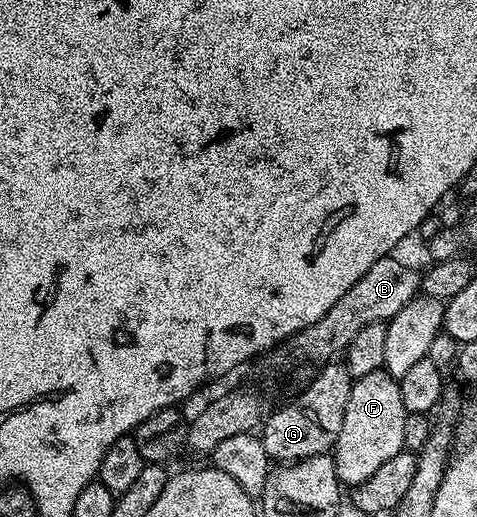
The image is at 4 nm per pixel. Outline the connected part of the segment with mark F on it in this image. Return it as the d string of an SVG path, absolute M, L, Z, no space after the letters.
M382 369L354 379L351 397L347 397L347 409L343 413L343 429L339 429L339 437L331 452L342 484L358 487L371 477L371 473L387 465L395 453L406 450L403 441L405 416L400 385L388 371Z

